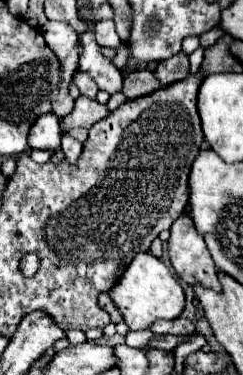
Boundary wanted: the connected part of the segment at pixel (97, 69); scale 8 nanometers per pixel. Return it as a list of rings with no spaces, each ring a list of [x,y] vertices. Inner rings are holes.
[[[86,21],[90,25],[90,31],[86,31],[82,37],[80,37],[80,43],[84,47],[82,51],[82,57],[80,57],[80,69],[90,73],[92,79],[96,81],[98,89],[114,95],[114,93],[120,93],[122,91],[122,73],[110,63],[110,59],[106,59],[102,53],[100,53],[100,47],[98,43],[94,41],[94,35],[92,35],[92,27],[94,23],[92,21]]]

